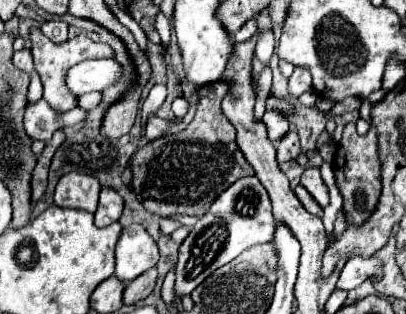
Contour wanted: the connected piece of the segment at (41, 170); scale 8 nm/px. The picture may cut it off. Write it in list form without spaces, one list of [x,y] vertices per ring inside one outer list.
[[[56,131],[54,137],[48,141],[46,149],[42,151],[42,155],[38,157],[38,163],[34,167],[34,173],[32,173],[32,201],[38,201],[44,191],[46,191],[46,185],[48,185],[48,167],[50,167],[50,161],[56,153],[56,149],[60,147],[60,143],[64,143],[64,131]]]

